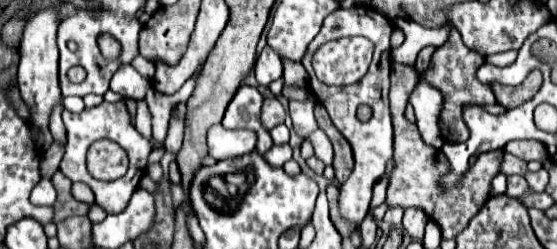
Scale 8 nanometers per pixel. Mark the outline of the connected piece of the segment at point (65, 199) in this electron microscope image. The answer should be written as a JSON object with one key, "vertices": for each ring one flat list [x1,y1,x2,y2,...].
{"vertices":[[57,171,51,181,53,181,55,189,57,189,57,201,53,205,55,223,59,223,59,221,63,221,67,217,73,217,73,215,87,215,89,213,89,205,87,203,79,203,71,195,71,181,61,171]]}

